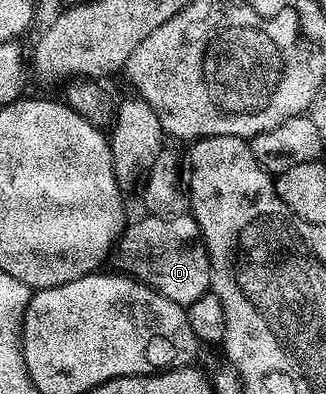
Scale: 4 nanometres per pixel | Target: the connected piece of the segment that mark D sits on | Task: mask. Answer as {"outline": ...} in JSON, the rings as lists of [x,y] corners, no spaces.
{"outline":[[[188,213],[178,218],[144,217],[138,222],[130,221],[121,231],[115,247],[116,269],[182,308],[189,307],[195,300],[210,293],[209,253],[195,219]]]}

